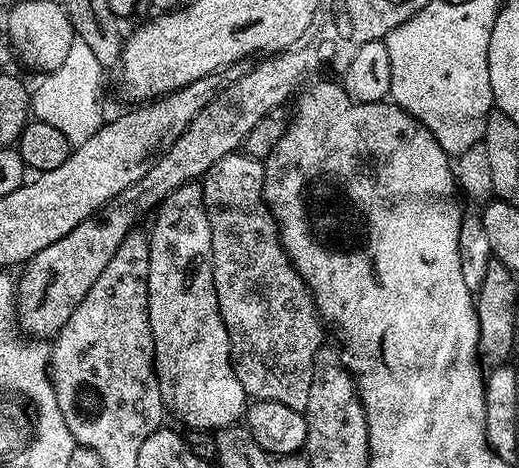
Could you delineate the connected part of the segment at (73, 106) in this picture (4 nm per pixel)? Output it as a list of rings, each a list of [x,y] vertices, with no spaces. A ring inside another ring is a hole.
[[[75,38],[64,62],[60,62],[60,68],[45,73],[41,77],[38,89],[32,92],[32,112],[37,119],[52,126],[67,136],[71,145],[83,144],[96,130],[102,127],[104,115],[102,116],[102,76],[104,70],[92,50],[85,42]]]

